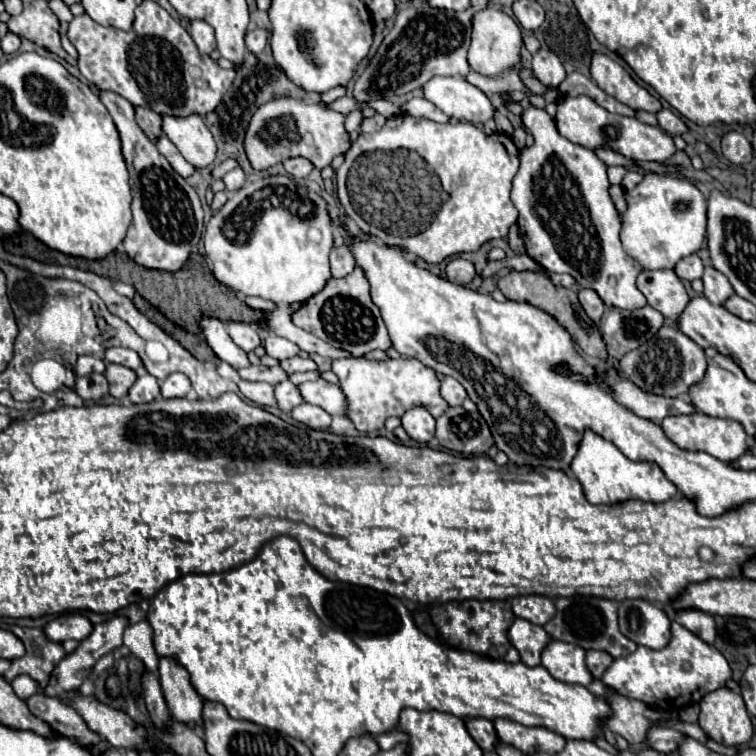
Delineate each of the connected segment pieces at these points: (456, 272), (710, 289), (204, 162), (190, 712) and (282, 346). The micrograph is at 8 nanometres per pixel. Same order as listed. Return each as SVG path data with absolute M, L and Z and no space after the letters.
M456 258L456 260L450 260L448 262L446 274L448 274L448 280L450 282L460 284L460 286L468 286L468 284L472 284L472 280L476 276L476 270L474 270L474 264L472 262L462 260L462 258Z
M706 266L704 268L704 296L712 302L712 304L724 304L726 298L730 298L734 294L732 284L728 282L728 278L718 272L714 266Z
M202 116L162 118L164 134L176 144L180 154L196 168L206 168L216 158L216 142Z
M160 658L160 684L174 720L182 724L204 726L202 722L204 700L192 688L188 672L172 658Z
M270 334L266 340L264 340L264 348L266 348L266 354L280 360L280 358L290 358L290 356L296 356L298 354L298 346L288 342L286 338L280 338L276 334Z

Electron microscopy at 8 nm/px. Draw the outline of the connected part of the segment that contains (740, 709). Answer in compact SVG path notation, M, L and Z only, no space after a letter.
M728 688L714 690L702 698L700 708L702 712L698 724L708 738L724 746L750 742L754 728L740 694Z

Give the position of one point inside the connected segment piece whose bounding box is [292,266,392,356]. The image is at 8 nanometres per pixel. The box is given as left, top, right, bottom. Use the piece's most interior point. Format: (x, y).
(343, 315)

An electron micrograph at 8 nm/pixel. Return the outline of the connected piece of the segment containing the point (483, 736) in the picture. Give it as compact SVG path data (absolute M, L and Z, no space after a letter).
M466 718L466 730L468 730L468 734L474 738L474 742L482 750L494 750L496 730L494 730L492 720L486 720L486 718Z

